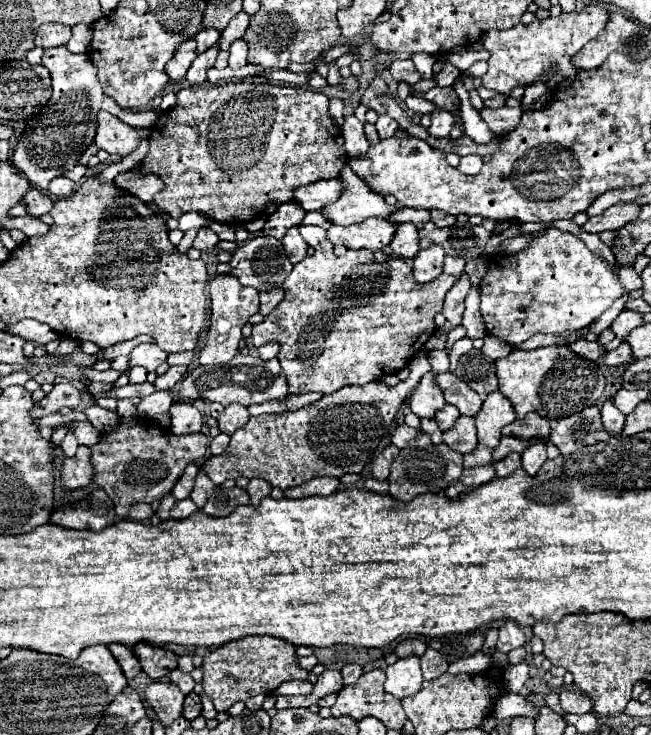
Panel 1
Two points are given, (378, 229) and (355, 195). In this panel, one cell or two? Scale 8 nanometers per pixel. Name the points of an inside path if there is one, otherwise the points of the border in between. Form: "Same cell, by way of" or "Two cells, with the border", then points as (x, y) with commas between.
Two cells, with the border (332, 225), (336, 224), (339, 226), (350, 226), (351, 224), (363, 223), (363, 220), (368, 220), (372, 217), (375, 217), (376, 219), (387, 219)

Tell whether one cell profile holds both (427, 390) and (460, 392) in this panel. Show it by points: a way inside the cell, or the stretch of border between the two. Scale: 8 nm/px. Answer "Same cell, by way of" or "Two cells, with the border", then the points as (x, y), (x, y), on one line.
Two cells, with the border (436, 373), (436, 383), (441, 387), (446, 403)

